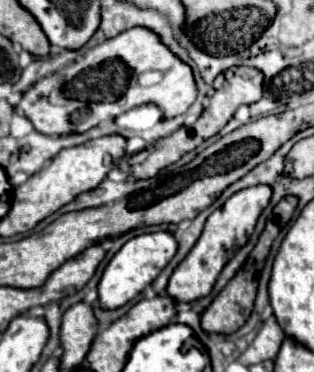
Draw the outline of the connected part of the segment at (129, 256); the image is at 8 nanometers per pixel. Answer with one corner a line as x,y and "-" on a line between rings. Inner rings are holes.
154,231
154,233
142,233
138,237
132,237
108,263
102,281
98,285
100,291
100,307
104,309
118,309
138,297
158,275
160,271
168,265
168,261
176,255
178,251
178,241
172,231

